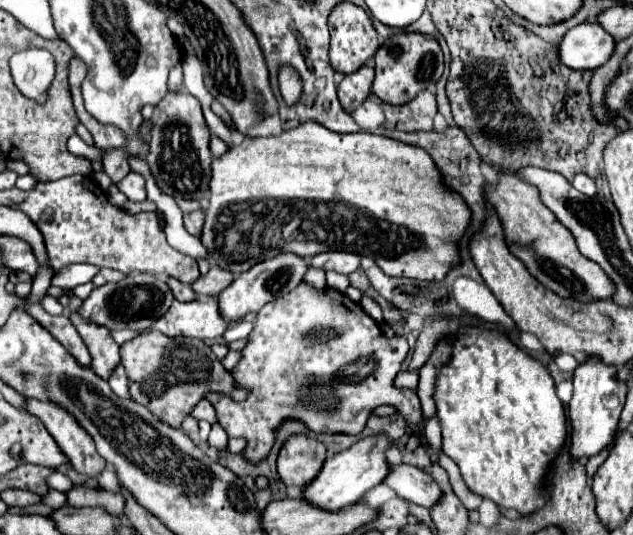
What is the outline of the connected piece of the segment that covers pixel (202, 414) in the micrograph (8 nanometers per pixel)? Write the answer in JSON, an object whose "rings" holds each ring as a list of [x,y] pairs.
{"rings":[[[202,399],[194,409],[192,409],[192,413],[190,413],[194,419],[198,419],[198,421],[208,421],[210,425],[214,425],[216,423],[216,411],[214,411],[214,407],[206,401],[206,399]]]}

